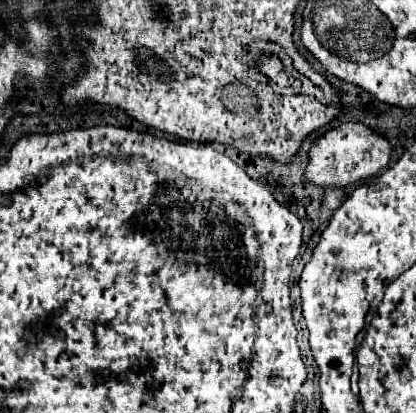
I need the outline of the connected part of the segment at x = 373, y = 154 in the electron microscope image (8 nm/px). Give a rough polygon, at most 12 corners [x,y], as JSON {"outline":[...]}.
{"outline":[[360,123],[312,145],[306,181],[346,187],[388,167],[392,147]]}

